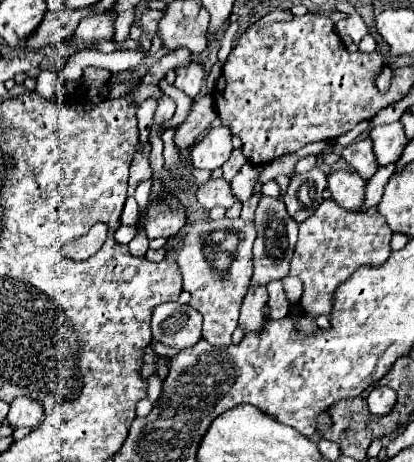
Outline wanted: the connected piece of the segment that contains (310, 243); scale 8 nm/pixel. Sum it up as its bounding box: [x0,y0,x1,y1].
[290,198,392,334]

